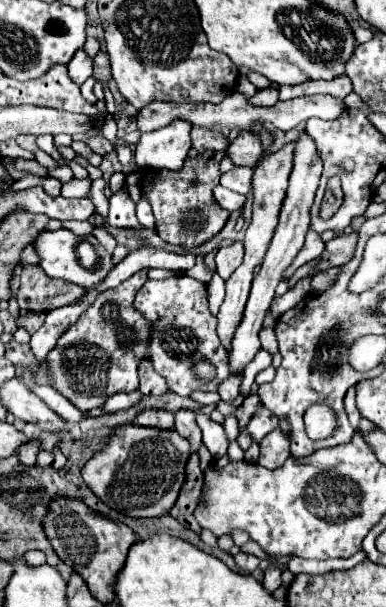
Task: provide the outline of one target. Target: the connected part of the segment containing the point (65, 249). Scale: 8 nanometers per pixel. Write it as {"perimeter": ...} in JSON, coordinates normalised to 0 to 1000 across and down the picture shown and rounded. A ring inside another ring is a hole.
{"perimeter":[[[150,377],[150,381],[109,381],[98,384],[93,397],[88,397],[88,407],[98,414],[98,420],[109,423],[109,443],[119,446],[119,453],[140,456],[140,460],[161,460],[161,463],[176,463],[176,466],[197,466],[207,473],[249,473],[254,466],[264,466],[275,460],[275,453],[285,450],[285,443],[295,440],[290,433],[290,420],[269,414],[269,407],[259,407],[249,400],[249,394],[238,387],[218,387],[218,390],[197,390],[187,387],[176,377]],[[207,397],[228,397],[238,400],[238,407],[249,410],[254,417],[254,430],[244,437],[244,443],[218,443],[202,430],[202,420],[197,420],[197,407]]]}

